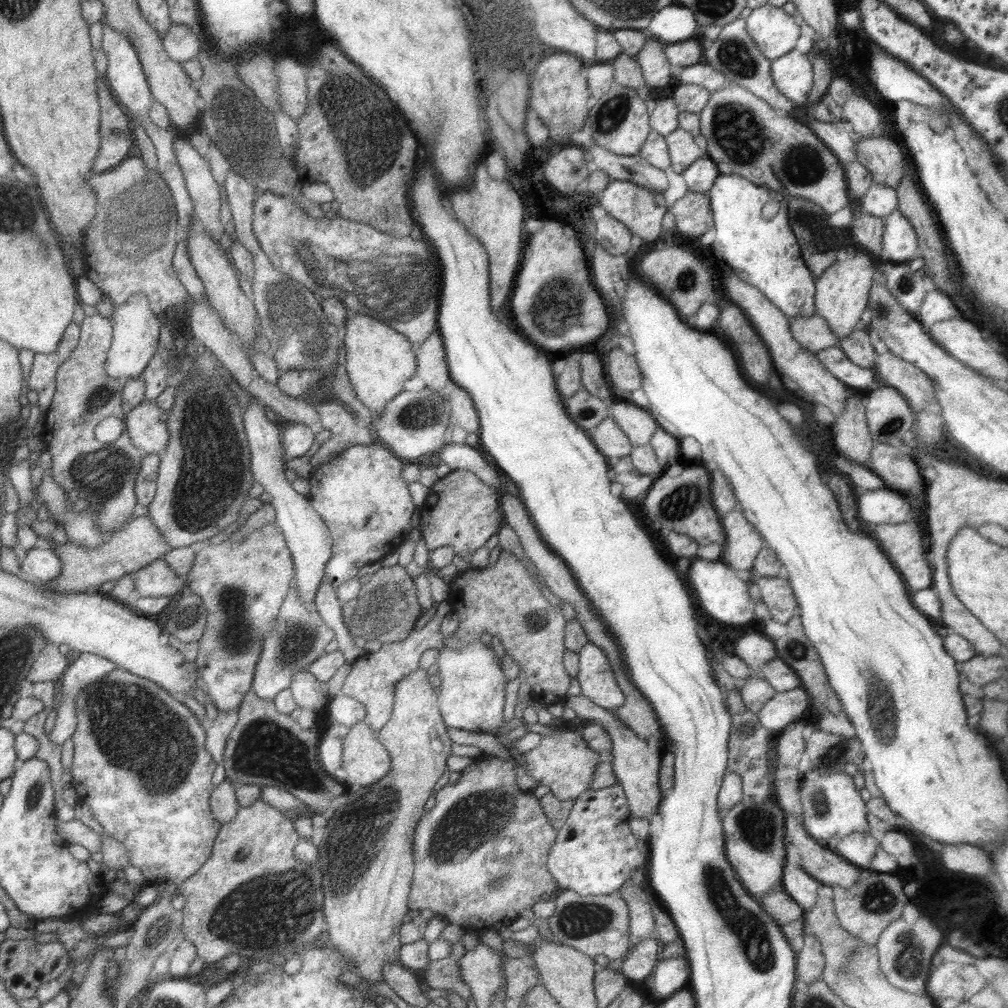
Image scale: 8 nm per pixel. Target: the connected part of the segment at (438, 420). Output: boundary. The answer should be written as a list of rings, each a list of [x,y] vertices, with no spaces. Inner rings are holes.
[[[429,390],[419,392],[399,392],[391,402],[385,404],[381,414],[373,414],[373,436],[385,448],[389,448],[397,458],[409,462],[421,454],[435,454],[441,446],[447,444],[445,432],[453,426],[451,410],[447,396],[433,394]]]

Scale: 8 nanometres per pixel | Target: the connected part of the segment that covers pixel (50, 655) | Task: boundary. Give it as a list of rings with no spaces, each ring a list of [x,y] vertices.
[[[47,644],[43,648],[43,652],[35,658],[33,666],[29,668],[27,680],[31,680],[33,684],[35,682],[47,682],[47,680],[59,682],[59,678],[63,676],[63,670],[65,670],[67,664],[69,664],[69,660],[57,650],[57,646]]]

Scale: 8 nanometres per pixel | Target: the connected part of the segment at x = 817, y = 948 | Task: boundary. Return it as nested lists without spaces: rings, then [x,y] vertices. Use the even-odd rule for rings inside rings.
[[[805,934],[805,944],[803,950],[797,952],[797,980],[801,980],[803,984],[811,984],[821,980],[823,974],[823,966],[825,966],[825,958],[821,954],[821,942],[817,936]]]

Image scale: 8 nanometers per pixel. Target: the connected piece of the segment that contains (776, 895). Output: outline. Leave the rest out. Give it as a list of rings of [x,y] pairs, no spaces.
[[[771,890],[769,894],[765,894],[763,898],[759,898],[759,904],[761,908],[765,910],[765,914],[775,920],[779,926],[785,926],[785,924],[791,924],[799,918],[803,918],[803,910],[781,890]]]

